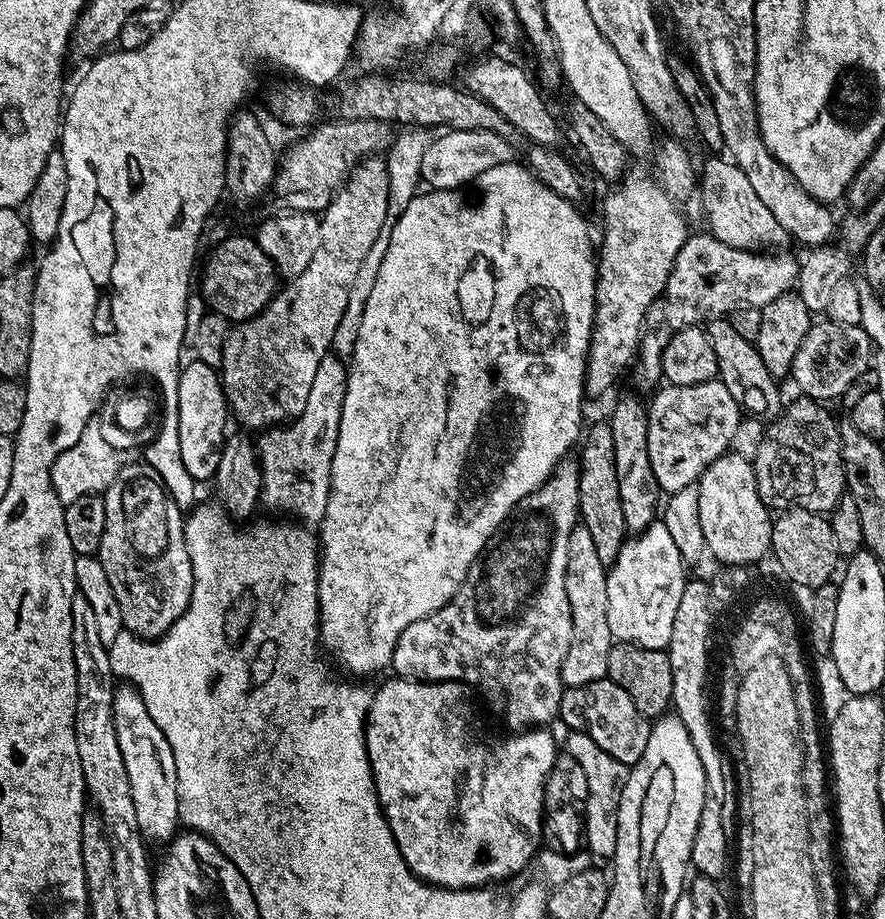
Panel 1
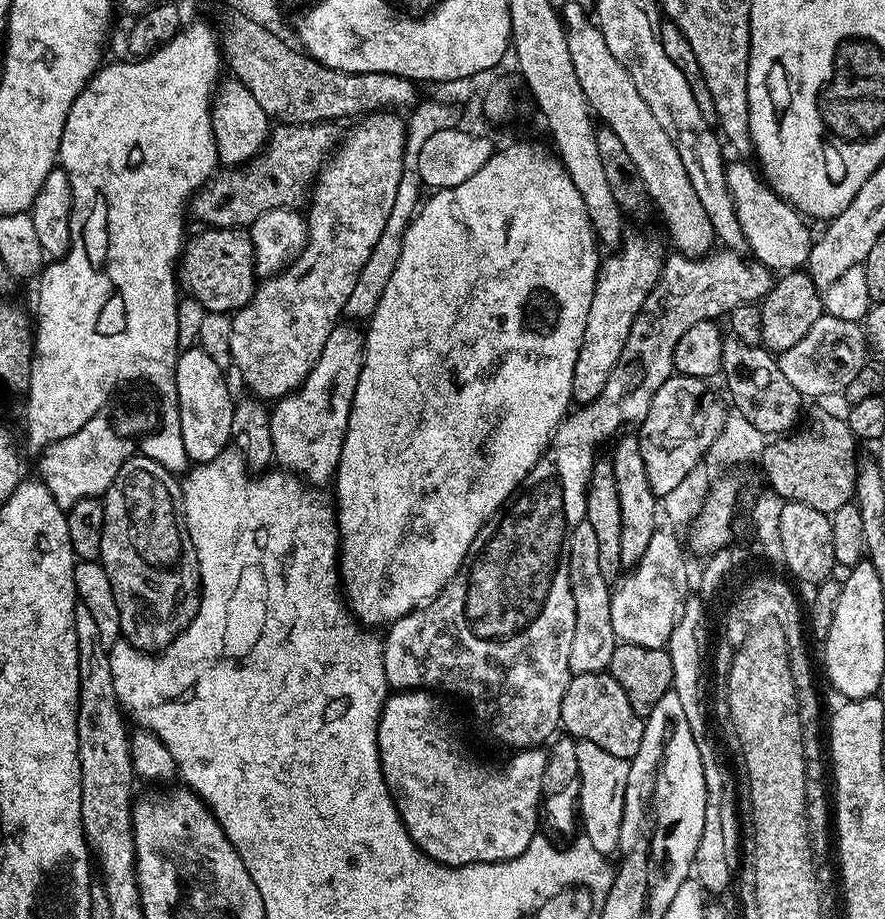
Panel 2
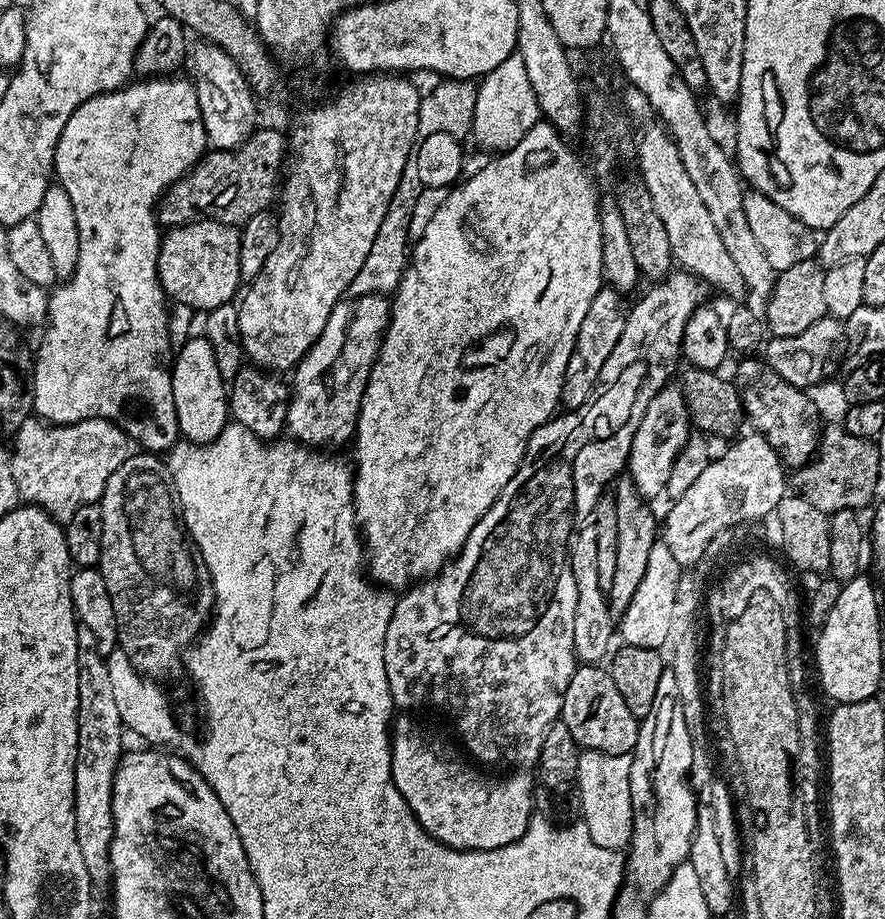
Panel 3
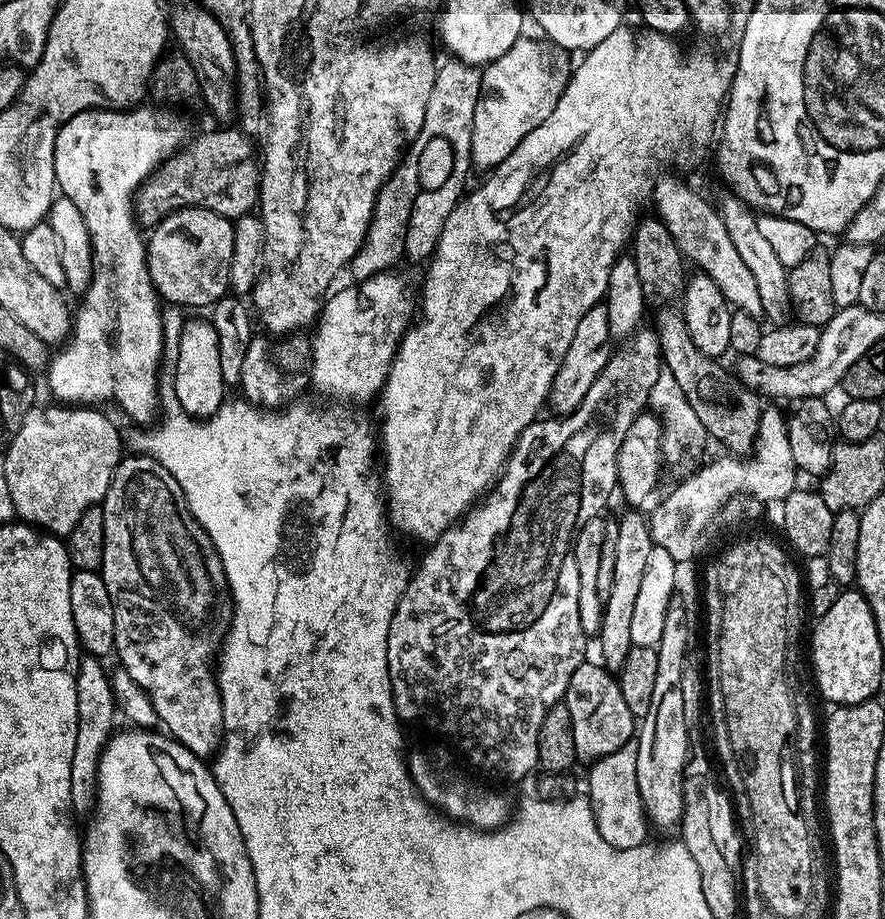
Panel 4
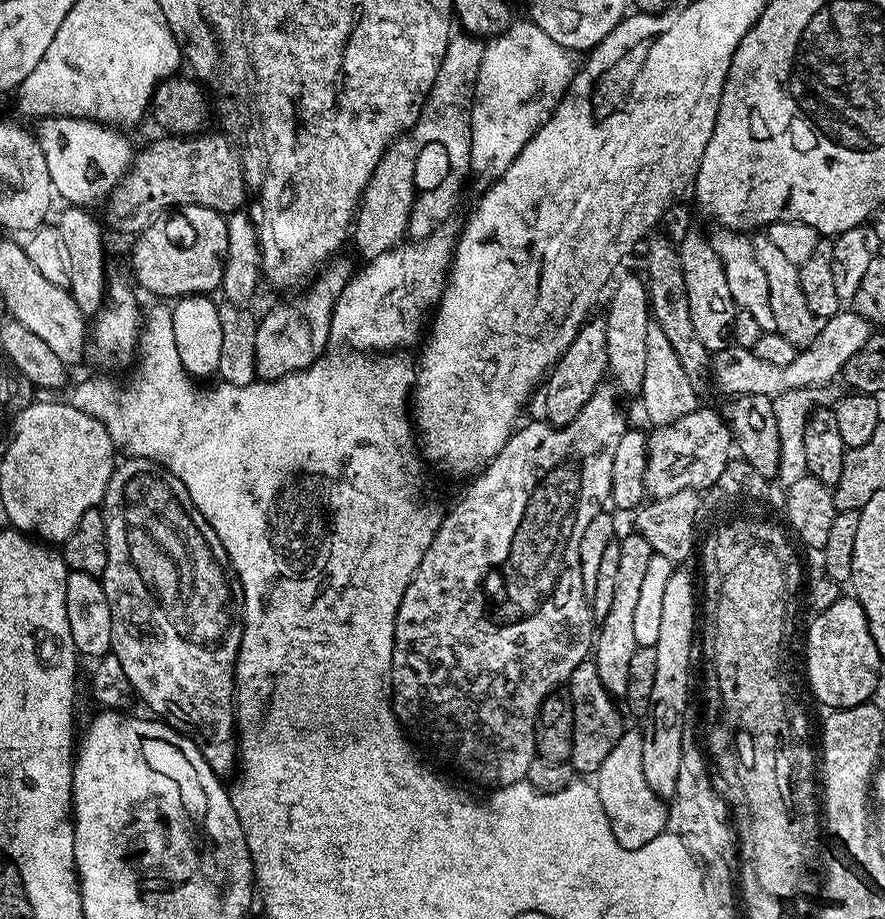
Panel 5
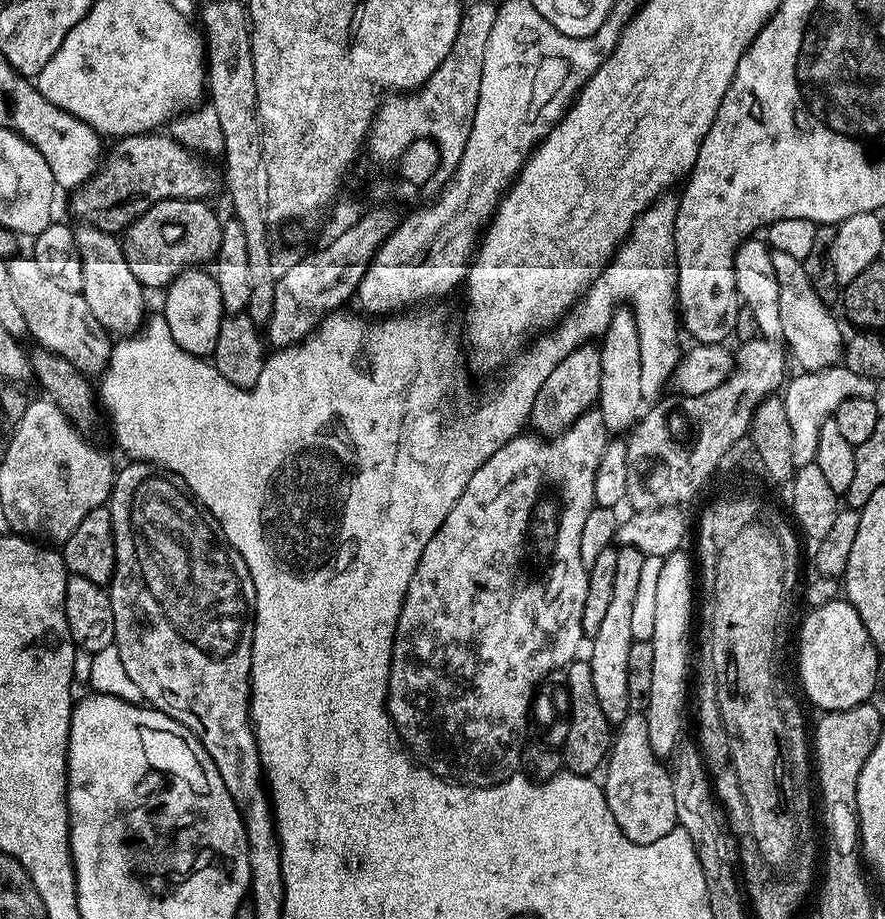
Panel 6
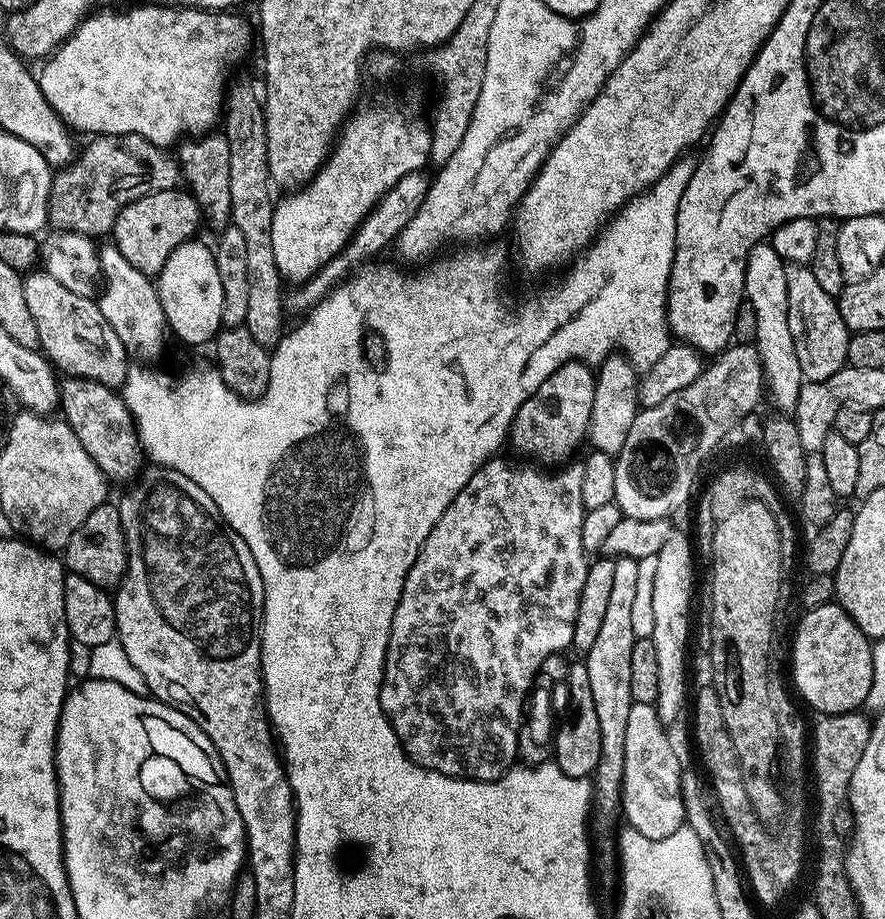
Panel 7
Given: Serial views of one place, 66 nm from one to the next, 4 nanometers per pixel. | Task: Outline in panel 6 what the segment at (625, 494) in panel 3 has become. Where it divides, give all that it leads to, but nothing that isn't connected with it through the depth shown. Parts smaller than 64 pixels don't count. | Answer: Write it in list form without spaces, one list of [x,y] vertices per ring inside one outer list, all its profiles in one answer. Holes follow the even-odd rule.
[[[621,547],[616,552],[618,567],[614,573],[614,590],[610,597],[610,607],[598,634],[591,637],[592,656],[590,663],[594,674],[594,694],[598,694],[598,706],[602,706],[602,714],[609,725],[619,725],[621,720],[628,717],[630,701],[628,698],[628,659],[630,646],[634,643],[630,634],[630,617],[634,607],[634,597],[638,591],[638,581],[642,574],[642,562],[645,556],[637,548]]]

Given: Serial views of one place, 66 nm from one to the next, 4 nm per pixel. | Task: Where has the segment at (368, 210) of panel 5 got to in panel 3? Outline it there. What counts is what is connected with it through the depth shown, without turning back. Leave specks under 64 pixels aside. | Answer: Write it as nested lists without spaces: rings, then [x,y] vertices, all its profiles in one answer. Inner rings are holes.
[[[413,158],[409,160],[406,170],[398,182],[398,188],[390,200],[390,207],[386,210],[386,216],[379,226],[378,235],[374,238],[373,245],[370,246],[370,254],[366,256],[362,268],[348,287],[347,293],[351,297],[390,294],[400,284],[410,259],[409,224],[414,205],[424,187],[422,178],[418,178],[418,162]]]

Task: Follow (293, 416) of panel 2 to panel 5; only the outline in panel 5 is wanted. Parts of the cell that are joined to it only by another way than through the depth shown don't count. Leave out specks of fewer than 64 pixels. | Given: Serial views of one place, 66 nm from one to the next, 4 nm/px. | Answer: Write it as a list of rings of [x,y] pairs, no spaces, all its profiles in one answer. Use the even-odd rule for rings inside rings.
[[[445,222],[437,225],[437,227],[433,230],[432,233],[424,240],[412,240],[411,242],[401,242],[397,244],[396,247],[390,248],[386,250],[385,253],[380,254],[373,260],[367,261],[363,265],[364,269],[357,271],[355,275],[353,275],[352,279],[349,280],[347,286],[342,290],[342,294],[338,298],[338,302],[334,306],[334,310],[332,311],[332,326],[330,329],[330,336],[333,341],[341,340],[342,343],[348,344],[349,349],[352,350],[367,350],[372,354],[388,354],[393,350],[398,350],[402,344],[408,344],[412,339],[415,338],[416,335],[420,332],[420,327],[425,327],[426,317],[435,309],[439,298],[440,293],[443,291],[443,288],[446,283],[446,277],[448,275],[448,269],[452,267],[452,253],[456,250],[456,242],[458,239],[458,228],[457,225],[452,225],[452,222]]]

